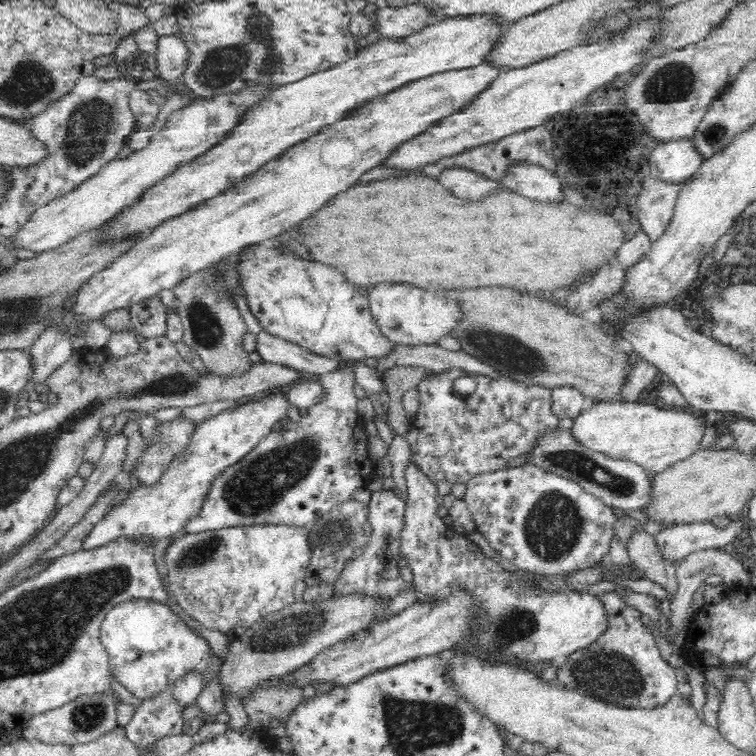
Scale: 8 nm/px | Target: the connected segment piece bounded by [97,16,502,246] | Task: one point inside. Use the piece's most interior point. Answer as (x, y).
(290, 114)

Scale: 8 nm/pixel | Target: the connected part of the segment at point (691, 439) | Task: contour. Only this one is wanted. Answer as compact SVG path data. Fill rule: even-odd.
M618 399L586 407L574 420L572 431L589 448L609 458L634 462L654 477L705 450L702 441L709 423L702 418L689 407L670 409Z

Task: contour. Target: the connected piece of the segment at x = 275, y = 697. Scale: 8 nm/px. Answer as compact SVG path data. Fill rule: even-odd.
M283 687L258 690L253 698L243 703L249 723L254 730L264 733L272 718L278 718L280 724L288 726L290 716L304 702L303 690Z

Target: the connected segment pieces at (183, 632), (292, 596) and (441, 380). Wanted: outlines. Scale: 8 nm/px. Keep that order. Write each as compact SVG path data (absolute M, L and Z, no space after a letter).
M142 598L111 608L101 622L101 641L109 654L109 669L138 698L145 699L190 669L204 671L210 654L208 642L188 627L168 604Z
M251 524L187 533L172 541L165 551L168 590L191 618L210 630L236 638L269 612L304 598L307 587L304 572L310 568L314 556L310 536L312 531L306 525L293 524Z
M451 368L447 372L431 374L418 386L420 406L414 417L409 420L410 432L406 440L412 448L412 461L434 481L434 484L438 484L442 479L448 479L452 483L465 483L476 473L506 469L506 463L528 452L538 434L557 427L561 419L554 413L550 388L527 386L508 379L493 380L486 376L470 375L478 383L477 388L472 395L464 397L455 391L454 381L466 376L468 374L461 368Z

